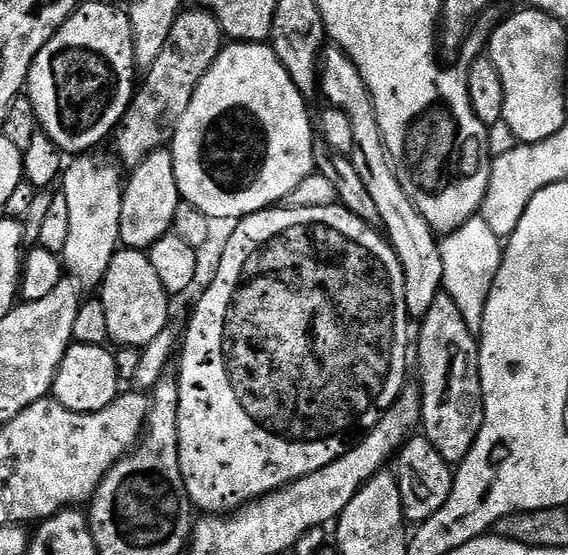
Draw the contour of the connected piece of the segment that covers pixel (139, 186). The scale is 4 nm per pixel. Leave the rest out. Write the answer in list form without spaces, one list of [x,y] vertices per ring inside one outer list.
[[[173,150],[154,151],[138,167],[129,172],[122,192],[122,212],[120,213],[120,243],[123,248],[146,251],[160,237],[171,234],[176,217],[176,209],[180,202],[176,169],[174,168]]]

